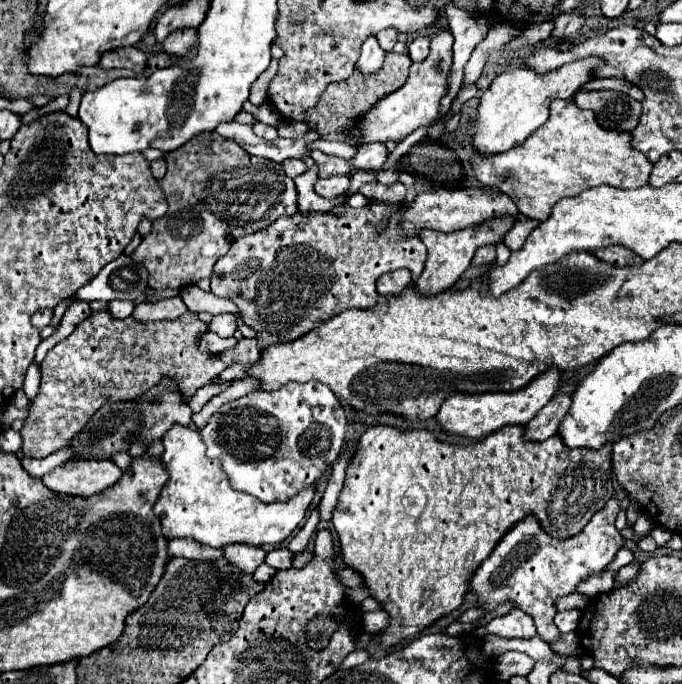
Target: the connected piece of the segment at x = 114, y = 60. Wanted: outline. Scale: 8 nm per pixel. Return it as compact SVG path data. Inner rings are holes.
M130 46L130 48L120 48L120 50L114 50L114 52L106 52L100 60L100 66L102 68L128 68L134 74L142 76L146 60L148 60L148 56L142 50Z

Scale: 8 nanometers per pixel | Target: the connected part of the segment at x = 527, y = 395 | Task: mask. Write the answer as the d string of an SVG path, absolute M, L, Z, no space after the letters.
M550 368L544 374L540 374L536 380L532 380L526 388L516 392L484 392L484 394L454 392L442 402L442 408L438 410L436 420L446 434L464 436L464 438L484 438L496 432L498 428L510 426L510 424L524 426L530 418L538 414L540 408L548 404L548 400L558 390L558 382L560 382L558 370Z

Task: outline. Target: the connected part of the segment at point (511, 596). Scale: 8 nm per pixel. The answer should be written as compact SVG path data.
M614 498L608 500L608 504L594 514L594 518L578 536L568 538L564 542L550 538L532 516L518 522L510 532L506 532L494 552L474 572L472 590L476 592L480 604L492 612L504 600L516 602L520 610L534 618L538 636L548 644L554 642L560 636L558 628L552 622L556 614L554 600L558 596L574 592L580 580L602 572L620 550L622 536L614 526L618 510L618 502Z

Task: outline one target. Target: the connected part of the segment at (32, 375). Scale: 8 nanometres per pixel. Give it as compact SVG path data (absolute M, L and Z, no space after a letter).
M32 362L32 366L28 368L28 372L26 372L26 380L24 380L24 392L26 392L26 396L30 398L30 400L34 400L36 398L36 394L38 394L38 386L40 386L40 366L36 364L36 362Z

